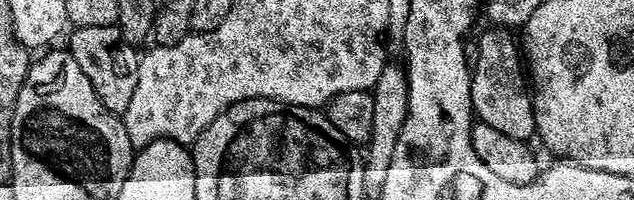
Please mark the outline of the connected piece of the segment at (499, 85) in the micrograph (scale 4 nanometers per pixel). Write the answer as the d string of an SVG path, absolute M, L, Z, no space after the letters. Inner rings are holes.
M488 26L476 44L472 73L472 111L475 119L494 126L501 134L525 142L536 136L536 119L532 105L532 90L522 59L522 48L511 31L503 26Z

